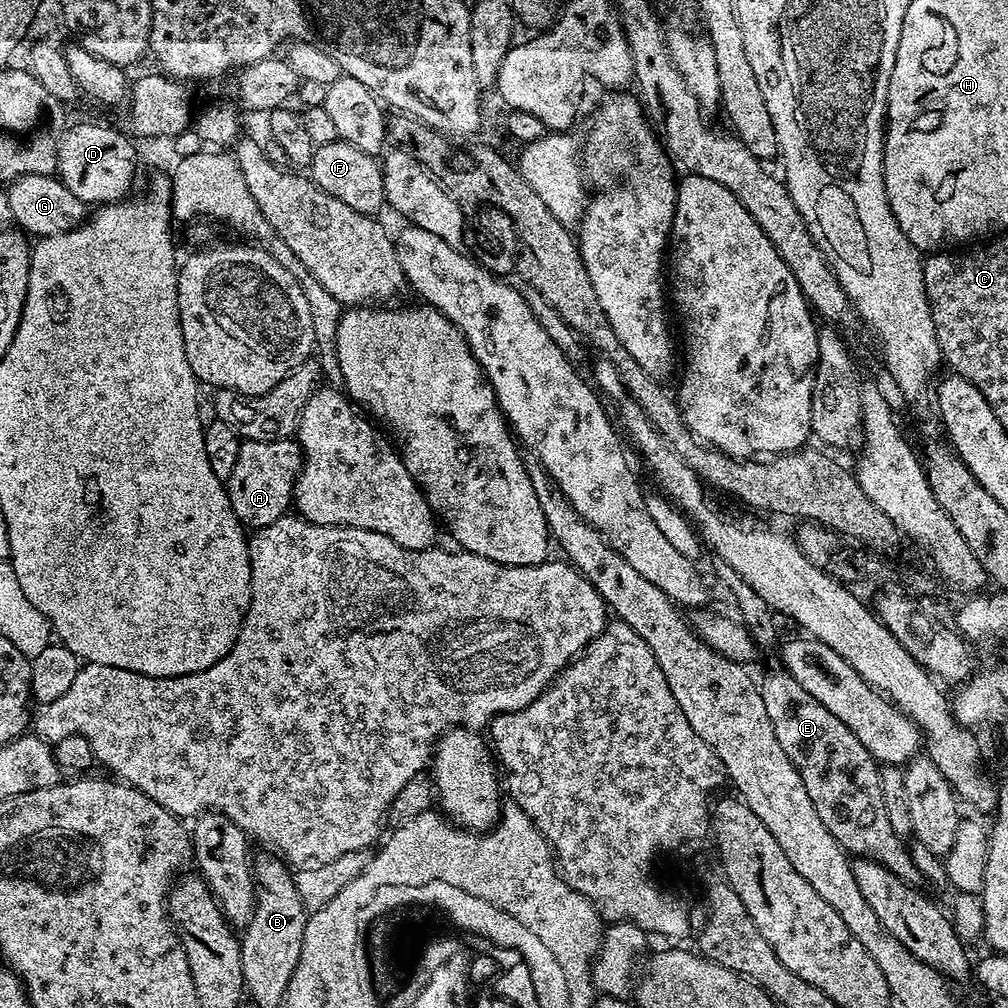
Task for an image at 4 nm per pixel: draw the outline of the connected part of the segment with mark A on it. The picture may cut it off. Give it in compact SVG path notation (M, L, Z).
M295 439L244 440L235 459L226 487L230 506L245 529L255 530L278 522L293 507L292 491L304 465L304 453Z

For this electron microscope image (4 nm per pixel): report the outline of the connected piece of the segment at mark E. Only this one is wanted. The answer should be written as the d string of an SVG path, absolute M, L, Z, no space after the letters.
M781 665L774 666L764 680L761 679L762 702L775 737L799 770L803 786L828 832L849 855L878 862L906 883L919 885L922 877L912 861L909 845L894 834L894 826L890 826L890 818L882 802L877 761L841 719L834 717L802 690L802 686Z

